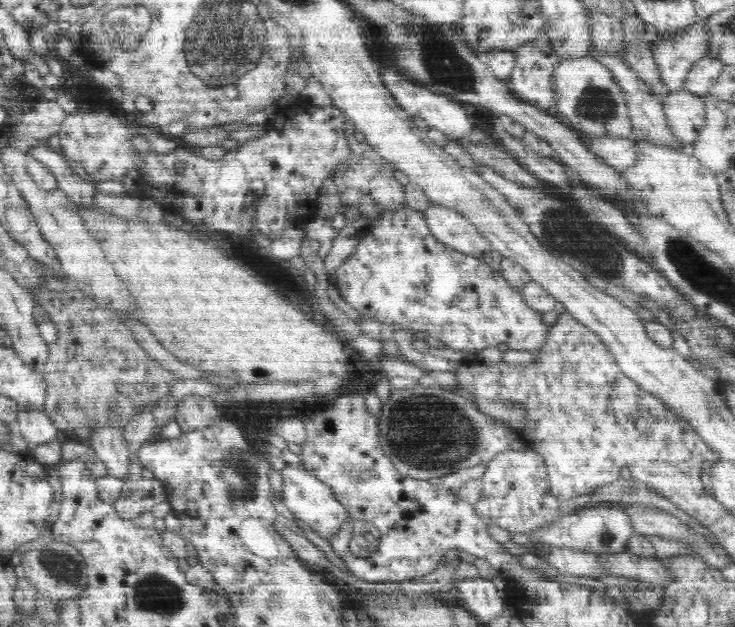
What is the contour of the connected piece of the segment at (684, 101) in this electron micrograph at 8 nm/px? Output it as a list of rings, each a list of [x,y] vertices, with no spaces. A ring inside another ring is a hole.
[[[680,89],[670,92],[662,104],[672,132],[687,147],[691,147],[705,124],[706,112],[702,97]]]

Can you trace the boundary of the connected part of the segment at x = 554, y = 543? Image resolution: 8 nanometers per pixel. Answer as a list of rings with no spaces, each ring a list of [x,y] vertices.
[[[585,502],[578,510],[575,509],[575,514],[570,516],[564,516],[560,522],[556,524],[550,524],[550,534],[548,538],[544,536],[544,542],[548,542],[548,549],[551,548],[574,548],[580,551],[590,552],[606,552],[607,554],[618,554],[626,550],[627,543],[630,538],[633,538],[634,531],[632,527],[632,520],[630,516],[626,514],[626,511],[620,508],[619,504],[608,504],[604,506],[604,503],[592,504],[594,508],[588,508],[588,502]]]

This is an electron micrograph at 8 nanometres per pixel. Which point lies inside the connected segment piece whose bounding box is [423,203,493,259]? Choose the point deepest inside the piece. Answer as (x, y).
(450, 227)

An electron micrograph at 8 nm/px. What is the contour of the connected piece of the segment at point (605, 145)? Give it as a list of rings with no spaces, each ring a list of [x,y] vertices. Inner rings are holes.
[[[584,136],[586,147],[606,164],[619,172],[638,162],[636,143],[633,138],[623,139],[612,136]]]

